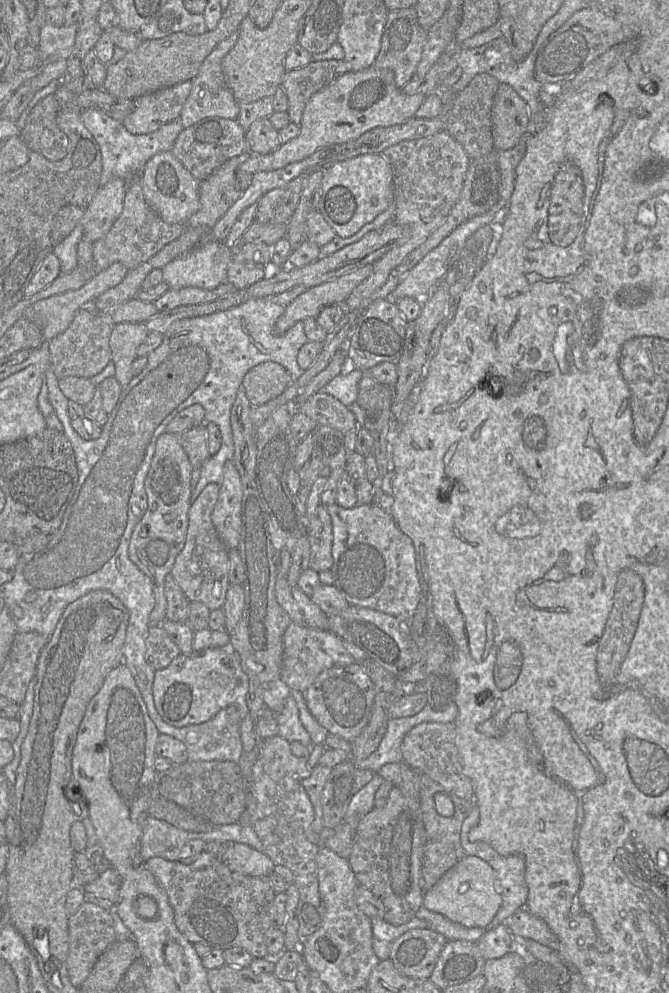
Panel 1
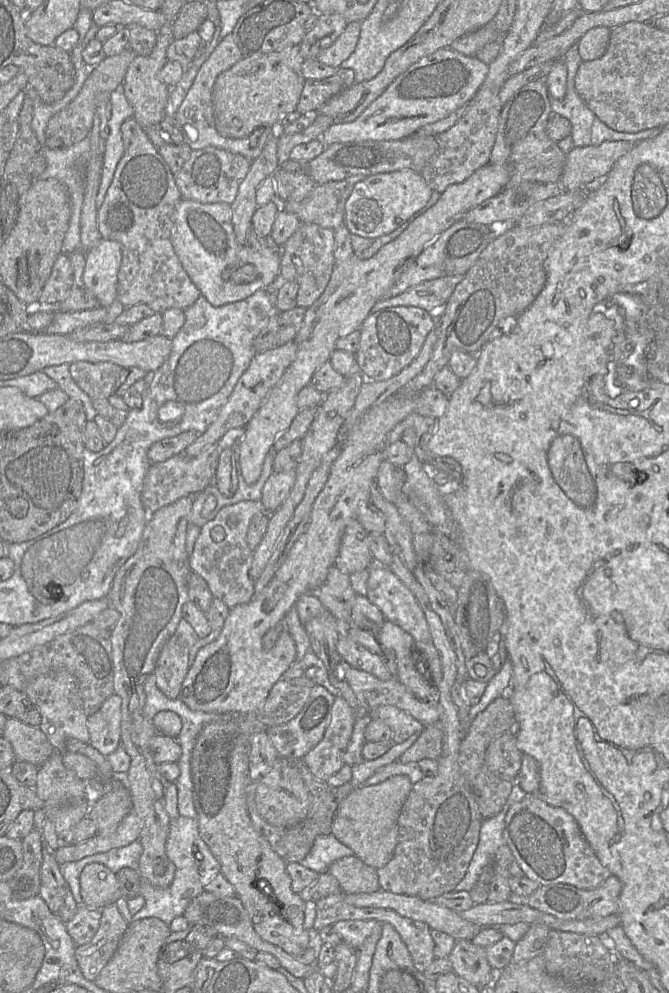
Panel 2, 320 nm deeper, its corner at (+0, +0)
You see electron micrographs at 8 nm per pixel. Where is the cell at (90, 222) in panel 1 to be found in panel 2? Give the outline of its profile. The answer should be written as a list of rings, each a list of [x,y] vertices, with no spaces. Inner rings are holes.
[[[101,239],[99,244],[86,254],[86,265],[83,273],[85,286],[93,293],[104,308],[114,308],[117,305],[118,271],[122,262],[121,246],[117,241]]]

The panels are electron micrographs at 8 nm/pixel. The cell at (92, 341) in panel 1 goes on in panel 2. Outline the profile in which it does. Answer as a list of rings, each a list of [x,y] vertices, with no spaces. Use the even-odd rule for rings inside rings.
[[[79,361],[70,364],[70,374],[75,383],[92,399],[107,399],[113,394],[114,386],[122,367],[112,362]]]

